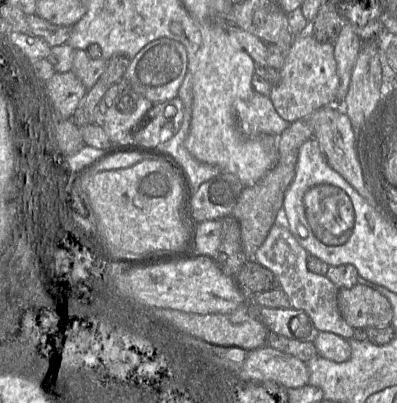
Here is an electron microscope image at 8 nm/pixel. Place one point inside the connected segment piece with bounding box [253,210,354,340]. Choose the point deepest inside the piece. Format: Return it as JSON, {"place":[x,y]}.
{"place":[315,295]}

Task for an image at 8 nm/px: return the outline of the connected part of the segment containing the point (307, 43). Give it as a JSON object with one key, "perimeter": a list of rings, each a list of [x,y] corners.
{"perimeter":[[[300,33],[295,35],[281,70],[281,81],[273,88],[270,99],[277,113],[291,124],[331,103],[338,103],[339,83],[334,44],[322,43],[312,33]]]}

